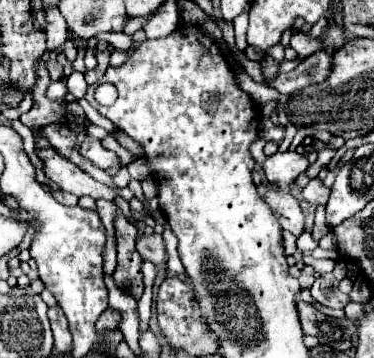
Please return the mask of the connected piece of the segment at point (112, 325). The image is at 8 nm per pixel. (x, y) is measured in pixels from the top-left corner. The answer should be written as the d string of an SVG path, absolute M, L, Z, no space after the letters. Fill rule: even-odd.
M107 309L105 313L101 313L101 319L97 321L97 327L101 327L101 331L105 329L117 329L119 323L119 313L113 309Z

